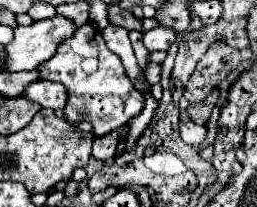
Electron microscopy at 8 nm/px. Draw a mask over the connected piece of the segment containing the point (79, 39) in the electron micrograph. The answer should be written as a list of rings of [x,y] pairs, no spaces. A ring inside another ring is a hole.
[[[83,25],[75,35],[57,47],[57,53],[39,67],[41,79],[49,79],[67,87],[67,109],[63,109],[69,123],[91,123],[95,137],[121,129],[133,117],[137,117],[145,105],[141,91],[135,89],[127,77],[121,59],[111,53],[93,25]]]

